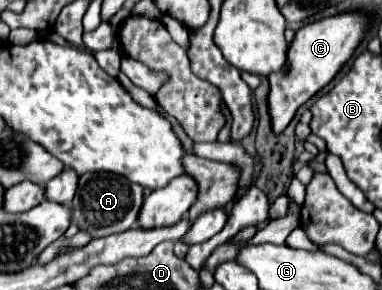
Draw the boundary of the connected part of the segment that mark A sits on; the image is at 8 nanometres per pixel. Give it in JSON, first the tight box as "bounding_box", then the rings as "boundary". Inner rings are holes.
{"bounding_box":[72,173,144,239],"boundary":[[[84,173],[78,181],[78,191],[72,201],[72,221],[80,227],[80,231],[90,233],[92,239],[106,237],[112,233],[128,231],[136,225],[138,211],[142,207],[144,189],[140,185],[132,185],[128,179],[114,173]]]}

